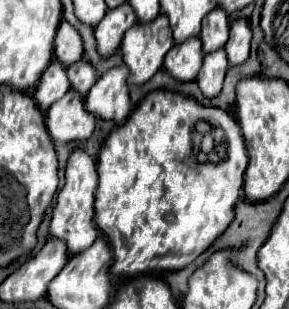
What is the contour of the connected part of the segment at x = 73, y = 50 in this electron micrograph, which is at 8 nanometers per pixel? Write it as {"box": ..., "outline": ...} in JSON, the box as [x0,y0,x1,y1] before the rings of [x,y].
{"box":[55,19,83,67],"outline":[[[65,19],[61,21],[57,35],[55,35],[55,57],[61,59],[65,67],[69,67],[73,61],[77,61],[83,55],[83,43],[81,35],[73,25],[69,25]]]}

